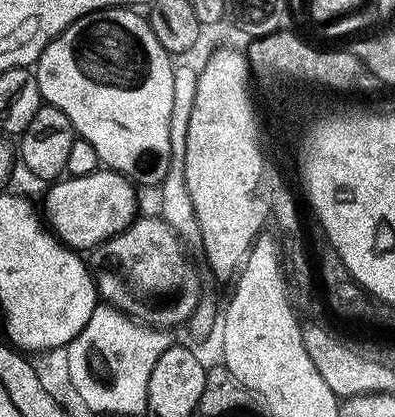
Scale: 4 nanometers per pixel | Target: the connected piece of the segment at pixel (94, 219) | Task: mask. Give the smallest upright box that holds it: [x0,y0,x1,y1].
[44,168,137,251]

